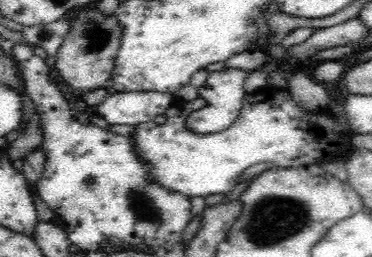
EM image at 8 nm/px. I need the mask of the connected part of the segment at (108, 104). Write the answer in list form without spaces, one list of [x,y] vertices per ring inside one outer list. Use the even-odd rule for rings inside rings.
[[[120,91],[109,96],[92,112],[108,124],[130,124],[136,126],[152,122],[156,116],[166,114],[176,96],[165,92]]]

